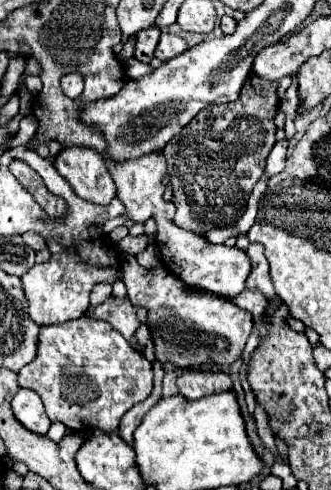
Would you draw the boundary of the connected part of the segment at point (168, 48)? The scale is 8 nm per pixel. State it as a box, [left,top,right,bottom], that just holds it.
[154,32,188,62]

